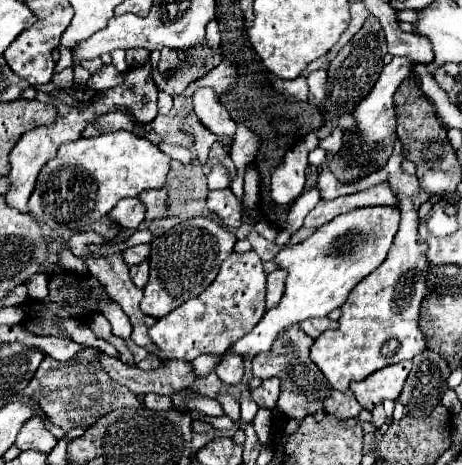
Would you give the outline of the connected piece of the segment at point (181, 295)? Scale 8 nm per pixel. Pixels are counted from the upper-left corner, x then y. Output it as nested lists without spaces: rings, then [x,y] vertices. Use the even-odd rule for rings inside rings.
[[[190,218],[156,240],[152,240],[150,254],[150,280],[144,286],[144,298],[140,310],[144,314],[164,316],[172,308],[184,304],[186,300],[202,294],[218,274],[218,262],[222,264],[234,252],[236,238],[226,228],[218,226],[208,218]]]

